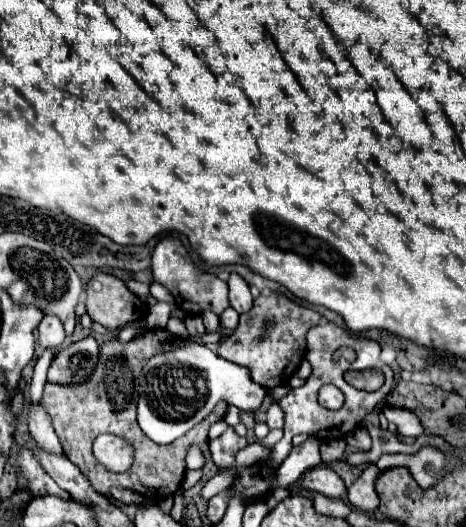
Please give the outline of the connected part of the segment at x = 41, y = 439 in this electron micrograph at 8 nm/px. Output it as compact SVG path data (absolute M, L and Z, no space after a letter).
M37 404L29 410L29 432L31 432L31 438L35 440L37 448L43 448L45 452L59 452L59 456L63 454L59 438L51 426L47 412L41 408L41 404Z

